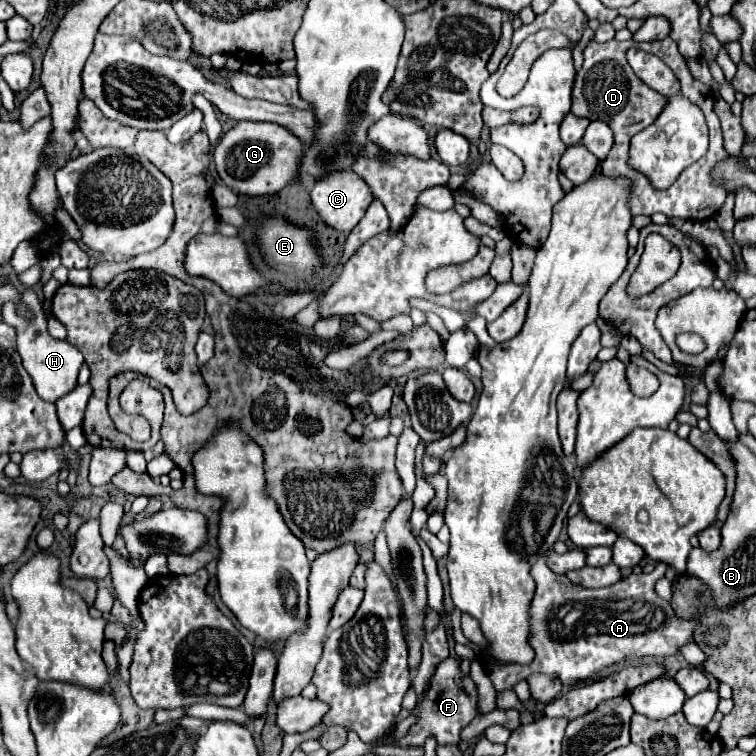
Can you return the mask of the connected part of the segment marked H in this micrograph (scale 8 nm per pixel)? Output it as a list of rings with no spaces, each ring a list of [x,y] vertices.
[[[30,288],[22,290],[22,304],[32,312],[32,318],[28,320],[24,316],[18,316],[16,302],[6,302],[4,304],[4,322],[10,324],[10,326],[14,326],[18,330],[16,348],[18,348],[18,354],[22,356],[22,366],[26,368],[26,372],[34,380],[38,396],[42,400],[54,404],[58,398],[62,398],[64,394],[72,392],[78,386],[78,382],[76,382],[78,380],[78,370],[80,370],[84,358],[66,340],[54,340],[52,336],[48,336],[48,332],[46,332],[46,316],[44,316],[44,310],[42,310],[42,302],[38,300],[38,296],[36,296],[34,290],[30,290]]]

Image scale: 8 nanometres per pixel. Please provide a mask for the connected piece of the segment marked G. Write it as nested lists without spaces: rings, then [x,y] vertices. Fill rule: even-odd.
[[[238,122],[222,134],[214,148],[214,166],[222,182],[234,192],[262,196],[276,194],[288,182],[298,180],[302,142],[292,132],[274,122]]]

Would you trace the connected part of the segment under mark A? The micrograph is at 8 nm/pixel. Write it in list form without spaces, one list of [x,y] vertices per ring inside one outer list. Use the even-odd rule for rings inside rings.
[[[540,558],[532,566],[532,578],[536,582],[536,592],[532,598],[530,606],[530,618],[532,618],[532,632],[528,636],[530,646],[534,648],[534,660],[530,664],[512,664],[512,666],[500,666],[500,662],[492,662],[488,658],[486,648],[488,642],[484,642],[484,634],[480,634],[480,624],[470,616],[462,614],[462,632],[464,636],[474,642],[478,648],[484,652],[484,662],[488,666],[488,676],[498,692],[502,690],[512,690],[520,680],[526,680],[530,674],[540,672],[540,674],[554,674],[562,680],[566,686],[576,686],[578,682],[586,678],[598,676],[598,672],[606,666],[612,666],[616,662],[628,660],[634,662],[644,656],[668,656],[676,654],[690,638],[694,632],[694,626],[698,622],[686,622],[680,620],[674,610],[670,608],[668,602],[664,602],[656,592],[654,584],[665,576],[669,566],[664,562],[658,562],[652,574],[630,574],[628,578],[622,578],[620,582],[612,584],[610,588],[600,588],[600,590],[586,590],[582,586],[572,584],[566,576],[554,574],[548,566],[546,560]],[[566,602],[588,602],[592,606],[592,618],[594,622],[586,620],[584,622],[584,632],[580,636],[574,636],[570,640],[554,640],[548,624],[556,616],[556,612],[566,604]],[[654,612],[662,612],[662,622],[654,622]]]

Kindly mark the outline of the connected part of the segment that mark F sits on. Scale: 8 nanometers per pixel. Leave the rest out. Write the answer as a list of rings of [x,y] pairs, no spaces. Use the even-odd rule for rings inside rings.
[[[448,656],[442,664],[438,664],[436,674],[430,682],[430,688],[424,696],[424,702],[416,706],[412,714],[418,716],[418,722],[410,728],[410,732],[398,742],[398,746],[422,746],[424,740],[432,734],[436,736],[438,744],[458,744],[460,742],[460,730],[478,716],[476,710],[478,702],[478,692],[474,688],[474,682],[470,678],[462,678],[460,674],[460,664],[456,656]],[[466,688],[466,690],[464,690]]]

